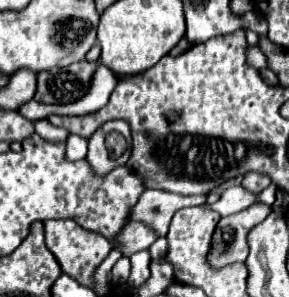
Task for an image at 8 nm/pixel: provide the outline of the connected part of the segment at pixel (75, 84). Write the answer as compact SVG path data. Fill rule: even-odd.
M80 60L68 68L50 68L40 72L34 100L44 104L66 104L78 100L88 92L88 84L96 68L98 62Z

